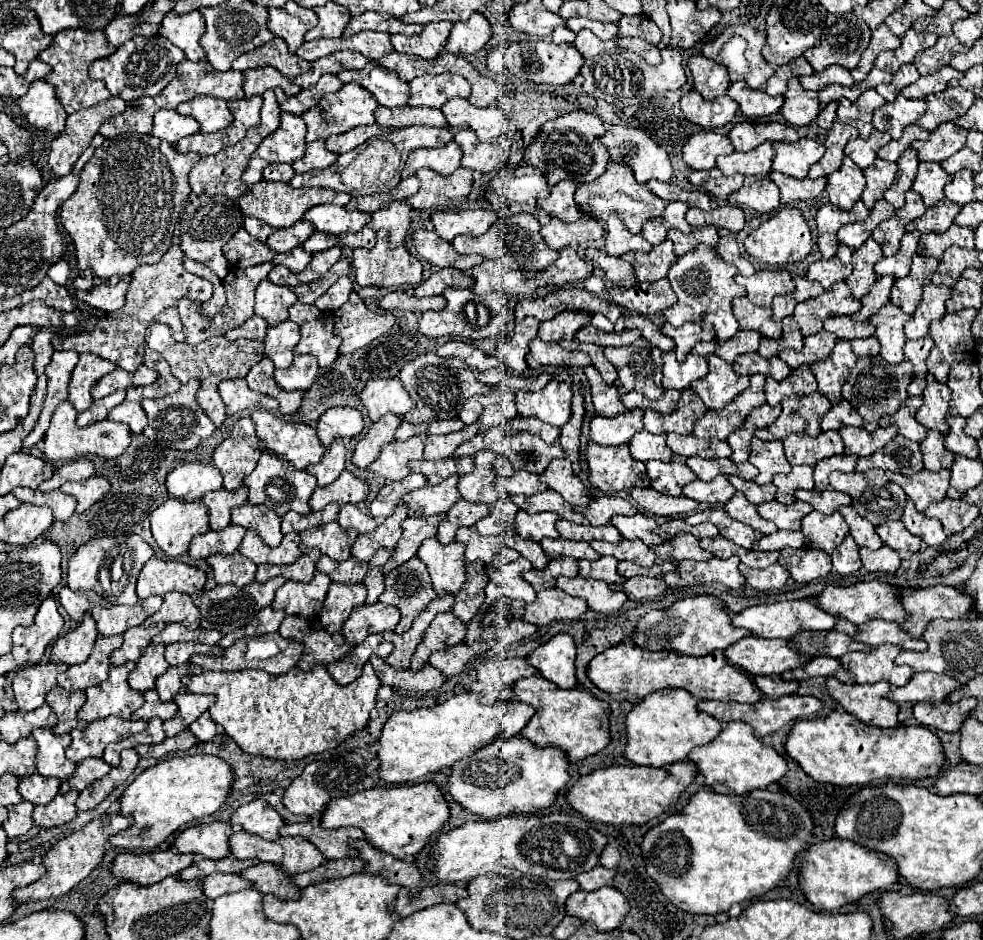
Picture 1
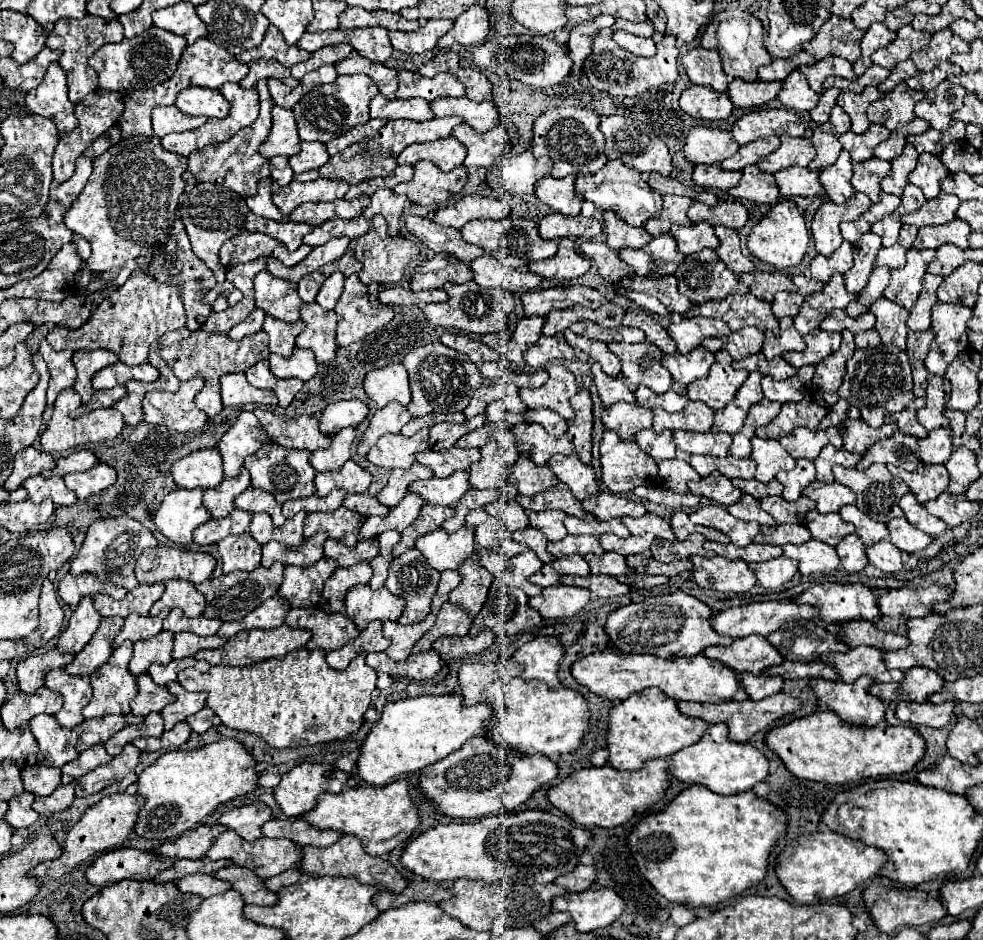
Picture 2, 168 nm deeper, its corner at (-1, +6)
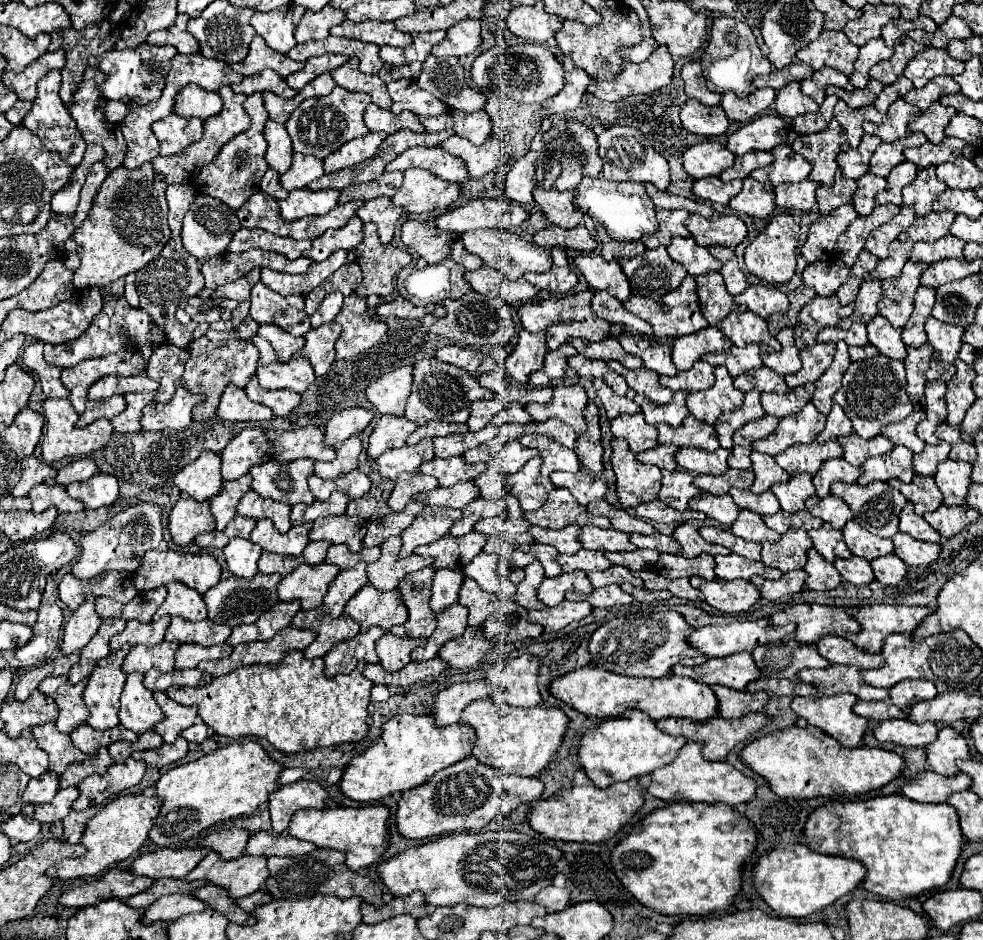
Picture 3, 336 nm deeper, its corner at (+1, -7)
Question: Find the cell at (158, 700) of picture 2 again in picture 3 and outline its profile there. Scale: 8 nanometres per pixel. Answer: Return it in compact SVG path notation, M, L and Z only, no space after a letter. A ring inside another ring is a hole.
M140 672L128 674L124 692L120 698L120 714L118 714L120 724L136 734L142 734L144 730L154 728L154 724L164 718L152 692L144 688L142 678L144 676Z

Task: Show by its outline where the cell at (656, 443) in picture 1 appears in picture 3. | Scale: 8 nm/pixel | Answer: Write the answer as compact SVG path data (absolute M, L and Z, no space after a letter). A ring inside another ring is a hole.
M658 446L654 448L652 452L642 452L638 454L636 458L642 462L642 464L654 464L658 466L660 470L676 470L678 464L676 464L676 446Z

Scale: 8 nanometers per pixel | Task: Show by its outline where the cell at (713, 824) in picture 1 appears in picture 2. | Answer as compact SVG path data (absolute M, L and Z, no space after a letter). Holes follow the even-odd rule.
M692 785L670 801L664 811L642 819L628 837L628 845L640 871L662 897L686 907L708 907L756 887L766 877L770 853L774 851L778 839L786 835L788 821L790 817L784 809L760 799L754 791L724 797L702 785Z

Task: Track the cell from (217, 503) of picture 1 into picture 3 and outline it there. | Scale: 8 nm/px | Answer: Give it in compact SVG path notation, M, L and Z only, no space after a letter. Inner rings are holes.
M246 474L238 480L224 480L222 482L222 490L210 500L210 508L216 518L218 530L222 530L234 518L240 498L244 496L244 492L250 490L250 482L252 482L250 474Z

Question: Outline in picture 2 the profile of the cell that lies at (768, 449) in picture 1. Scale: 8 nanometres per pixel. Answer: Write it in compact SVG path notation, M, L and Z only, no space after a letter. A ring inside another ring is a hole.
M752 439L752 455L750 455L758 469L756 479L762 483L768 483L776 477L778 471L790 471L796 467L796 461L780 447L778 439Z

